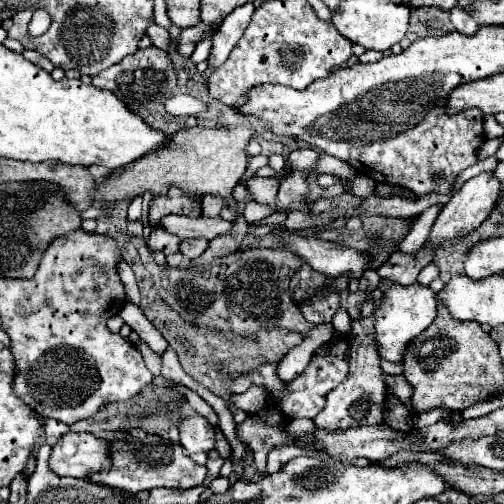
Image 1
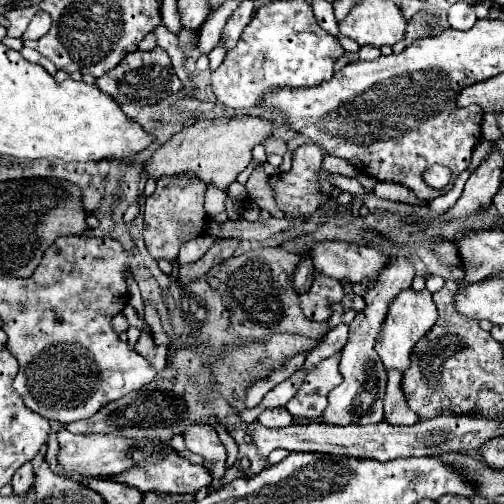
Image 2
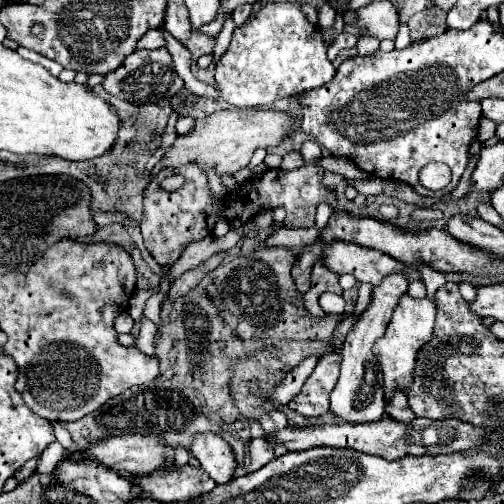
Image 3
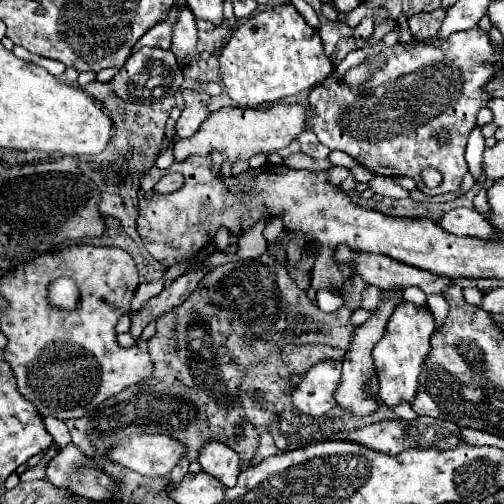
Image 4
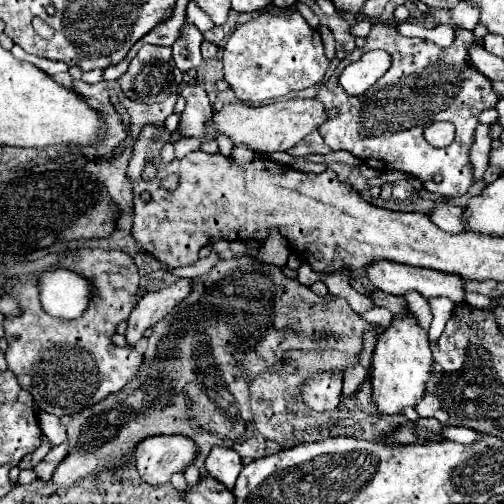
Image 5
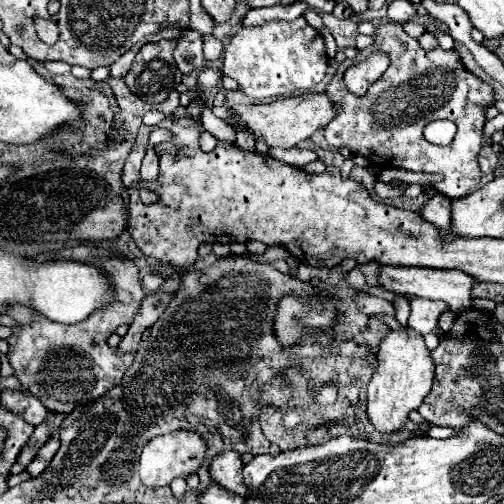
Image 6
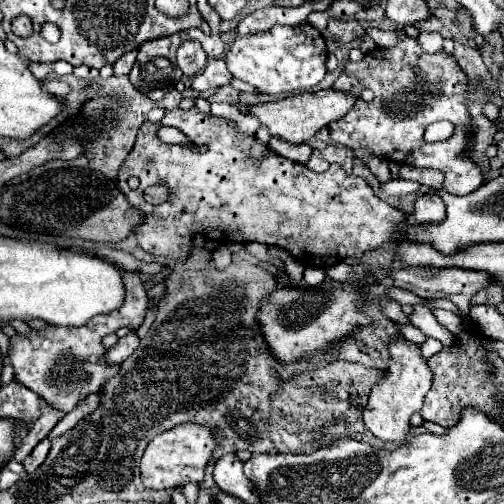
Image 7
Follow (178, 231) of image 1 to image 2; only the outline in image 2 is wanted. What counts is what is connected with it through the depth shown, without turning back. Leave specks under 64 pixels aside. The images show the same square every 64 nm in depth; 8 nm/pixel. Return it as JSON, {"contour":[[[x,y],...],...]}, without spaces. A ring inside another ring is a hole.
{"contour":[[[270,218],[266,222],[248,222],[248,220],[226,220],[224,224],[216,224],[210,220],[206,234],[218,238],[240,238],[240,240],[266,240],[278,232],[288,230],[292,224],[282,218]]]}

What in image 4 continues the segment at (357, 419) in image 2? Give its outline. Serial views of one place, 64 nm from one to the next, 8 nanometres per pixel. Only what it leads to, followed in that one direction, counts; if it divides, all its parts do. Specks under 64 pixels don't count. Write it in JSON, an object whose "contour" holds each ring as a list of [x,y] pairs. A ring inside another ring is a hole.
{"contour":[[[392,290],[392,292],[382,292],[382,304],[378,310],[374,310],[374,316],[364,322],[356,334],[354,334],[354,340],[352,340],[352,352],[346,354],[344,358],[344,364],[342,364],[342,382],[334,394],[336,402],[344,408],[344,410],[350,410],[352,414],[358,414],[358,416],[368,416],[372,412],[376,412],[376,402],[374,402],[374,396],[378,394],[378,384],[376,384],[376,368],[372,364],[372,348],[376,346],[376,342],[382,338],[384,330],[386,330],[386,324],[388,324],[388,318],[392,316],[394,308],[402,302],[402,290]]]}

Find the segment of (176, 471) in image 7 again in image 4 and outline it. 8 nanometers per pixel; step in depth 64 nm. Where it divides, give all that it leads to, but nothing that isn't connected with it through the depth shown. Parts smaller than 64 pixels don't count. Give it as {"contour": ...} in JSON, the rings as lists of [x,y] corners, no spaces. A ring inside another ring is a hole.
{"contour":[[[130,436],[122,440],[110,454],[114,462],[148,476],[148,478],[170,478],[170,472],[186,456],[186,446],[170,436]]]}

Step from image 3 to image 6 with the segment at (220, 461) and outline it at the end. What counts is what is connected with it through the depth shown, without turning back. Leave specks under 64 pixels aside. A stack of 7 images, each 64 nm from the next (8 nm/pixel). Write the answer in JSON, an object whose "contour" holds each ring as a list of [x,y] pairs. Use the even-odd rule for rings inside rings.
{"contour":[[[222,452],[218,454],[214,460],[212,460],[212,466],[210,466],[210,476],[216,484],[220,484],[222,488],[238,494],[238,496],[244,496],[248,498],[248,490],[244,486],[244,480],[242,480],[242,460],[240,460],[240,454],[238,452]]]}

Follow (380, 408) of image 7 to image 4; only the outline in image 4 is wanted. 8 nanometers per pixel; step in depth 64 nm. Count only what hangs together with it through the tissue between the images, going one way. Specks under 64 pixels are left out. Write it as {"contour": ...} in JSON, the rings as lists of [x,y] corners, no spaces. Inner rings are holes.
{"contour":[[[410,302],[396,306],[388,320],[382,340],[374,346],[374,368],[378,376],[378,398],[386,406],[398,406],[400,402],[412,402],[418,392],[418,376],[422,364],[430,352],[430,336],[434,332],[434,318],[428,308],[416,308]]]}

